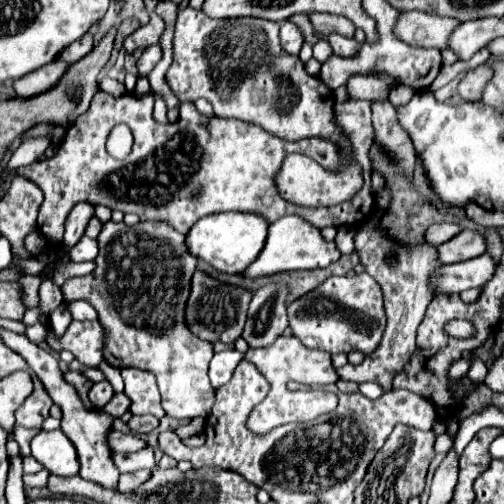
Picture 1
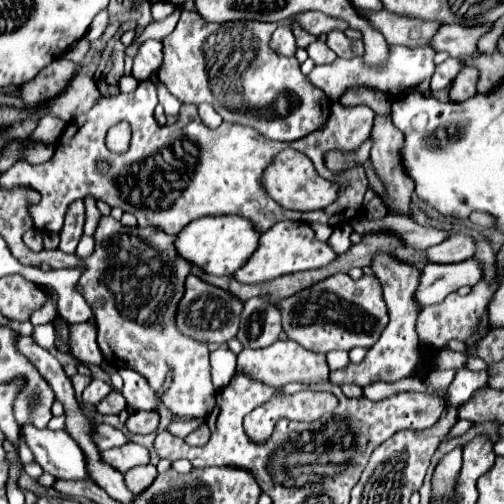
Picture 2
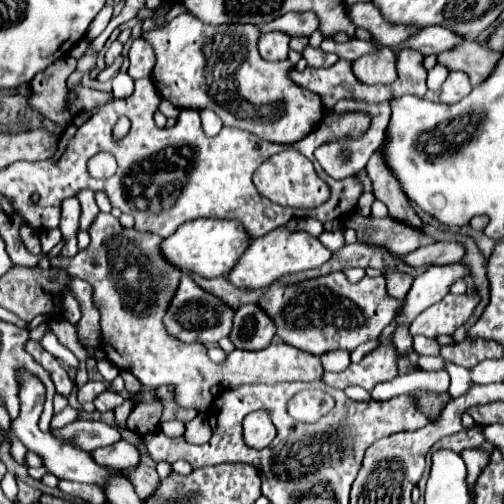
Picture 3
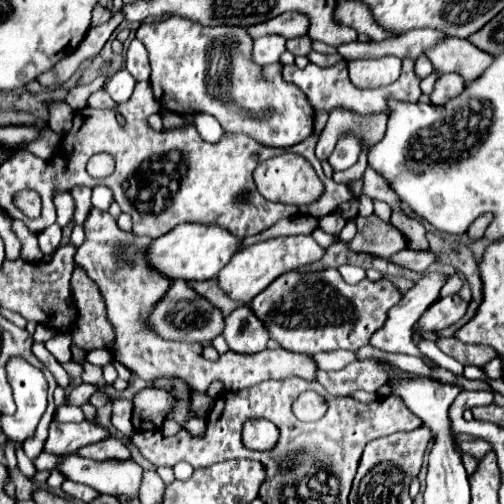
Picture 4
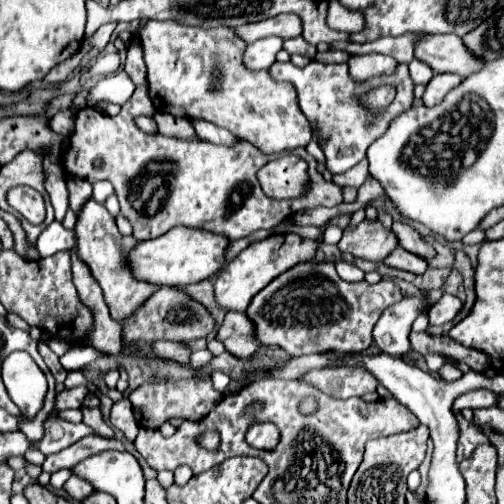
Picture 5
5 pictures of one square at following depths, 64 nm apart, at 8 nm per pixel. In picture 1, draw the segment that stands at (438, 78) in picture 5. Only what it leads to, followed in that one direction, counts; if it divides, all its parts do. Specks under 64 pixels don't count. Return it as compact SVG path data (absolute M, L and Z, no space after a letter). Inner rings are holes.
M478 66L474 70L468 72L468 76L460 82L458 86L458 92L464 100L468 102L478 102L482 98L482 92L484 92L484 84L492 78L492 68L488 66Z

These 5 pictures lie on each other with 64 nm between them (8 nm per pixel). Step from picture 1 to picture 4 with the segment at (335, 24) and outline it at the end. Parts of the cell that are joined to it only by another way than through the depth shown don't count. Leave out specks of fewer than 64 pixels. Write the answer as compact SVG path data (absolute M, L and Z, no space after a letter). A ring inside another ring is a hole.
M284 12L264 24L248 26L248 32L252 38L260 38L266 34L280 34L284 38L296 38L308 34L308 16L298 12Z

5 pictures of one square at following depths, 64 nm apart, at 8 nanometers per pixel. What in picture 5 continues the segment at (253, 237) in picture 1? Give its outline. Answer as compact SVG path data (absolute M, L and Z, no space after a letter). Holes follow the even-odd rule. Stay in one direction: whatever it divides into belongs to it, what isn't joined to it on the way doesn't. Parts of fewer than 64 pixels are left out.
M176 226L164 236L154 240L144 240L130 250L130 268L138 280L156 284L156 286L188 286L206 278L212 278L220 272L224 264L224 252L230 240L222 234L214 234L198 228Z

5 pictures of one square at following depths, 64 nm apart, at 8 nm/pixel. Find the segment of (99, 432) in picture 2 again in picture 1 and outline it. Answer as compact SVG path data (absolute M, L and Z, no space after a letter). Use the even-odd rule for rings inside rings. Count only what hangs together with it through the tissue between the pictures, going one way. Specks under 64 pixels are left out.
M112 430L108 434L108 444L110 444L110 448L114 452L124 452L124 454L138 452L138 450L142 450L142 448L148 446L146 440L142 440L140 436L136 436L136 434L122 434L118 430Z

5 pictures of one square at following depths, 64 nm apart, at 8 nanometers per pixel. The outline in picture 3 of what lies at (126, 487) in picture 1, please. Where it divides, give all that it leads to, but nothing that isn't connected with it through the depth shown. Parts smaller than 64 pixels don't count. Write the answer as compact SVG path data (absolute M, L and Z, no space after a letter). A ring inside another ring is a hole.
M142 464L136 466L136 468L128 474L128 478L130 478L132 486L136 488L136 494L138 494L142 500L150 498L150 496L154 494L154 490L158 488L158 482L160 482L160 476L156 474L156 470L150 468L150 466L142 466Z

